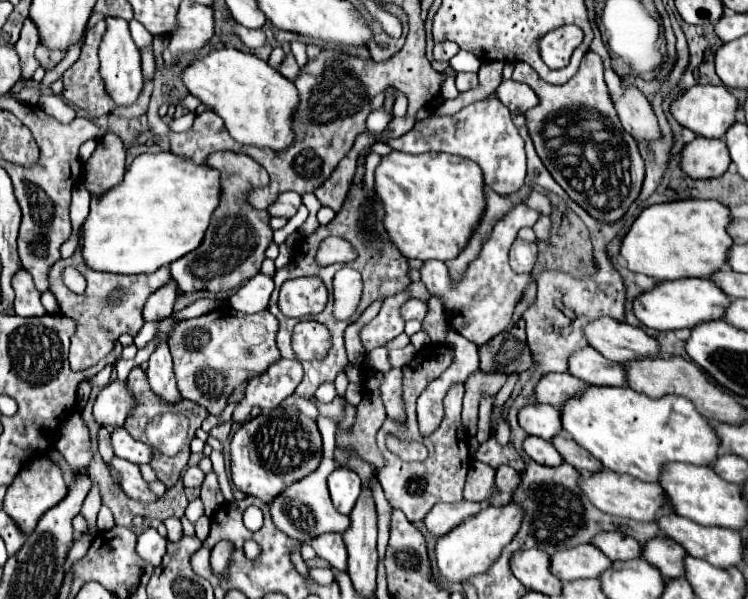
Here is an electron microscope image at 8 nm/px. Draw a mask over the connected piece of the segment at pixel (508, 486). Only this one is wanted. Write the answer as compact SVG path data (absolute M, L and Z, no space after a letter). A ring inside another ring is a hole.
M501 466L496 469L496 483L498 483L498 495L494 495L492 505L506 505L510 503L510 491L519 485L520 473L510 466Z

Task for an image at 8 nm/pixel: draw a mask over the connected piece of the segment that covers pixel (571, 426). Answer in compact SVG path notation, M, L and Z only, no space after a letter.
M588 385L586 391L562 403L560 415L562 429L606 469L628 473L642 481L658 481L660 469L668 461L710 465L718 457L718 437L710 421L694 409L690 399L680 395L654 399L636 393L628 385Z

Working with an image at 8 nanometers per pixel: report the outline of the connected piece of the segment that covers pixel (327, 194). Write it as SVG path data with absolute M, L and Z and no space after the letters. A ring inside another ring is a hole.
M366 133L360 135L350 151L350 155L346 155L346 159L342 159L342 163L338 163L338 167L334 169L334 175L330 175L330 179L326 179L326 183L322 183L314 195L318 197L322 206L330 207L336 213L341 209L345 200L350 181L354 177L354 169L356 169L356 159L360 155L362 149L370 147L374 143L374 139Z

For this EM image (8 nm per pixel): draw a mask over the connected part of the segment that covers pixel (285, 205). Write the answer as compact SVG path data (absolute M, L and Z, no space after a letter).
M286 191L286 193L280 193L278 199L268 207L268 213L274 217L286 217L290 219L292 215L296 215L298 207L302 205L302 197L294 191Z

